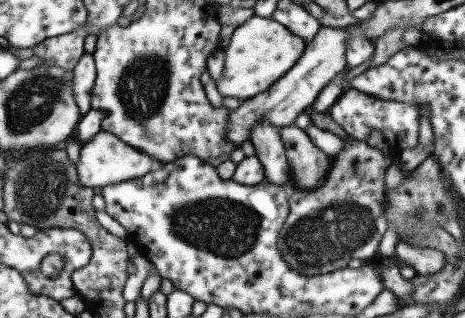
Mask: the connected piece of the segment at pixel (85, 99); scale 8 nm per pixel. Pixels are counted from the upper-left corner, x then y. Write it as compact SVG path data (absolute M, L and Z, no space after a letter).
M84 50L75 68L72 70L73 96L77 102L77 108L85 115L91 109L91 91L96 79L96 64L94 56Z

